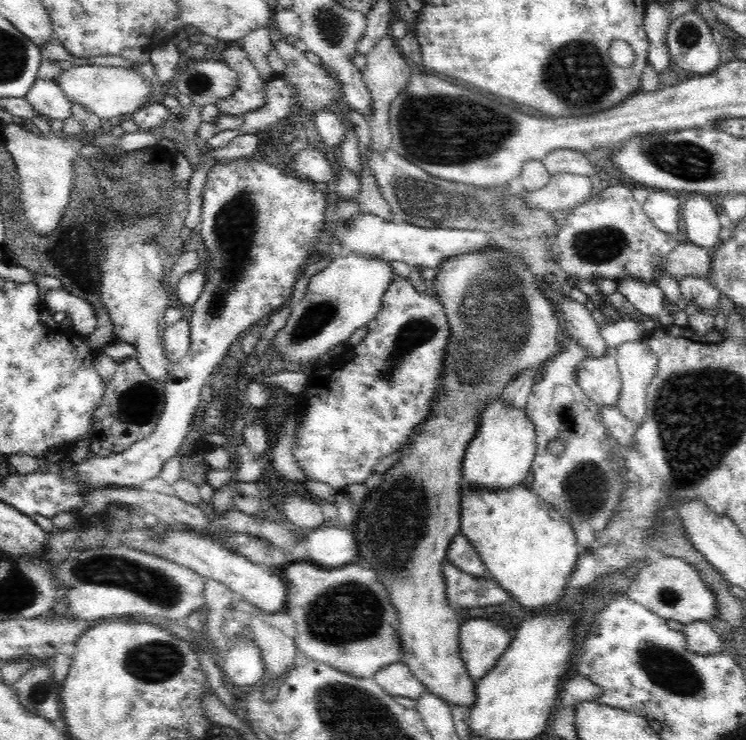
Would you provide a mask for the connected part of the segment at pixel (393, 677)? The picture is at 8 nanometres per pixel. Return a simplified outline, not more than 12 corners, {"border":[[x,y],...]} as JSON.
{"border":[[401,661],[374,680],[392,697],[418,700],[423,684]]}

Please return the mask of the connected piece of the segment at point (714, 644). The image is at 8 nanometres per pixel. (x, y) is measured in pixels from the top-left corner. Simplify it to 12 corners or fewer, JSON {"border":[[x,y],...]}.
{"border":[[710,623],[685,625],[686,647],[714,655],[725,648]]}

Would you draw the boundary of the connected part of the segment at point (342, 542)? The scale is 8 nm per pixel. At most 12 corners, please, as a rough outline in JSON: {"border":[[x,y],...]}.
{"border":[[309,530],[308,560],[344,566],[358,554],[352,530]]}

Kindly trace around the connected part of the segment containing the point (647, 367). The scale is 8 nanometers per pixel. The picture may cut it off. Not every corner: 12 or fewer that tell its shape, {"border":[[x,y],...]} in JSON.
{"border":[[646,334],[613,345],[622,377],[620,412],[644,423],[657,354]]}

